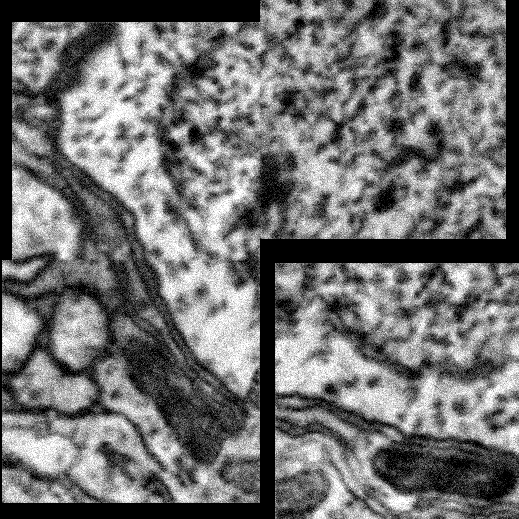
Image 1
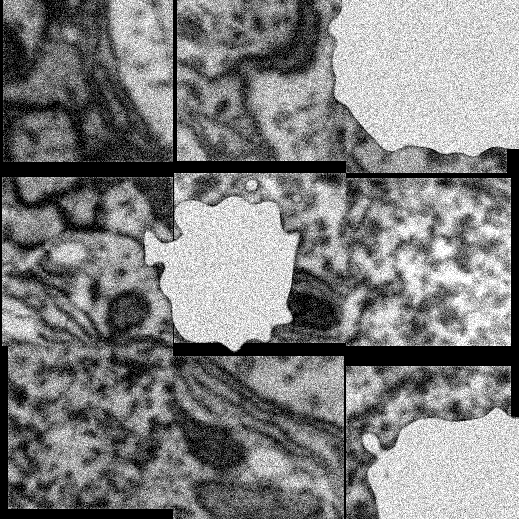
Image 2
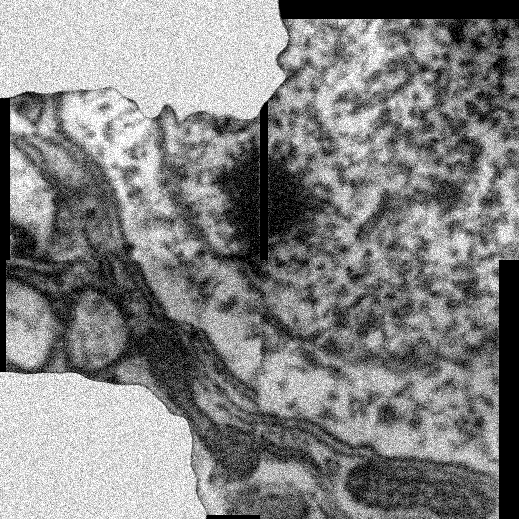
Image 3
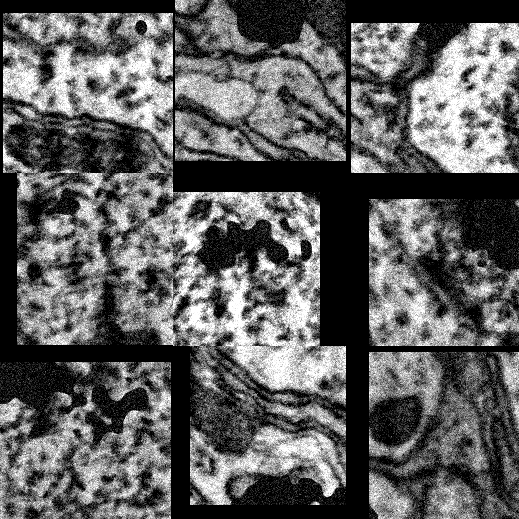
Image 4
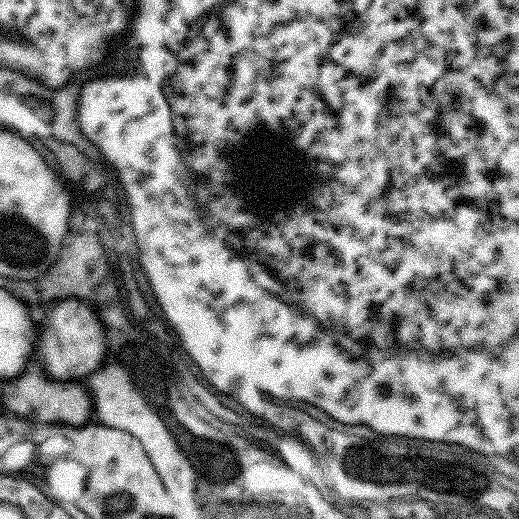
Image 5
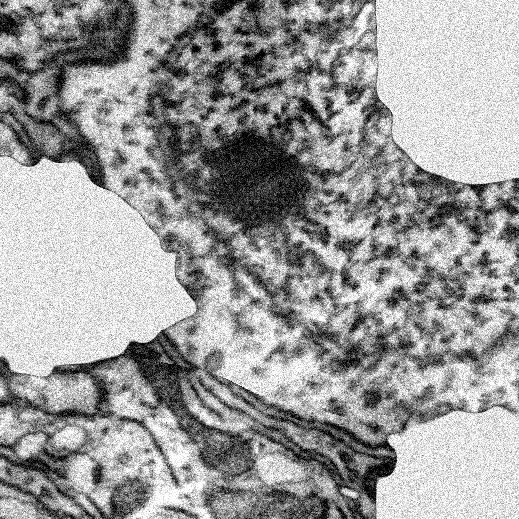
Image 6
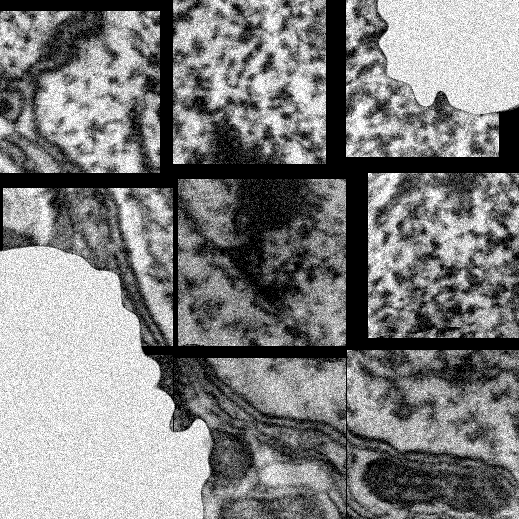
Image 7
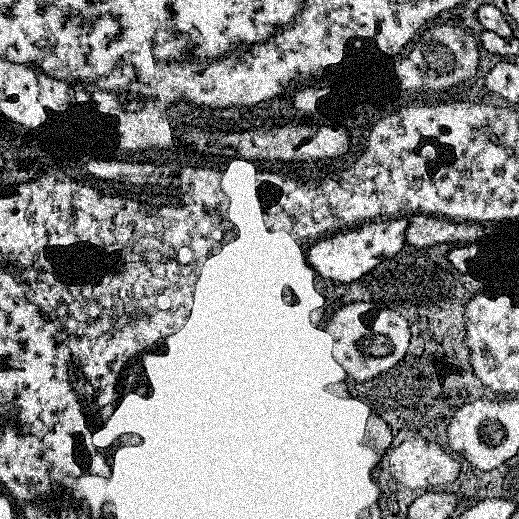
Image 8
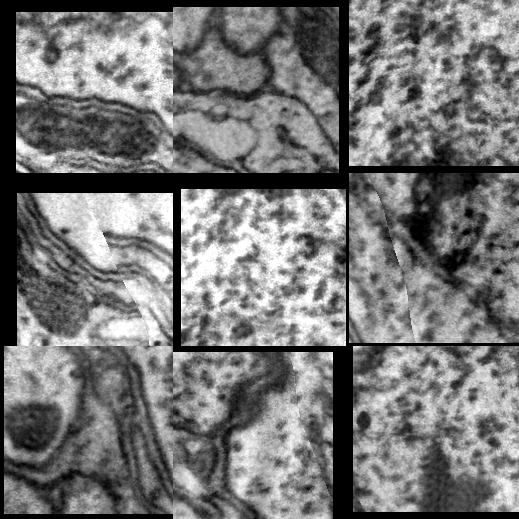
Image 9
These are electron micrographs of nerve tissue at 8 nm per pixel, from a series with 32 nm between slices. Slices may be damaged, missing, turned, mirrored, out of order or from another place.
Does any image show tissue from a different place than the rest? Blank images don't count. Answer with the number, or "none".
8

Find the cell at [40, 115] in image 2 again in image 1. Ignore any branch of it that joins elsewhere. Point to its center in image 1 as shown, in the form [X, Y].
[80, 334]

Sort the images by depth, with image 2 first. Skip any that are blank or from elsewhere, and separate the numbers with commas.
2, 6, 5, 3, 7, 9, 4, 1

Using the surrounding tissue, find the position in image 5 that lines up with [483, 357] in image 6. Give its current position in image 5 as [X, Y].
[495, 349]

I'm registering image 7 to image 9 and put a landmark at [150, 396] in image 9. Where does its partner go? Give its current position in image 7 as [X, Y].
[127, 225]

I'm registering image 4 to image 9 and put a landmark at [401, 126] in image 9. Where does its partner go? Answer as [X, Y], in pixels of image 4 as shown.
[206, 344]

